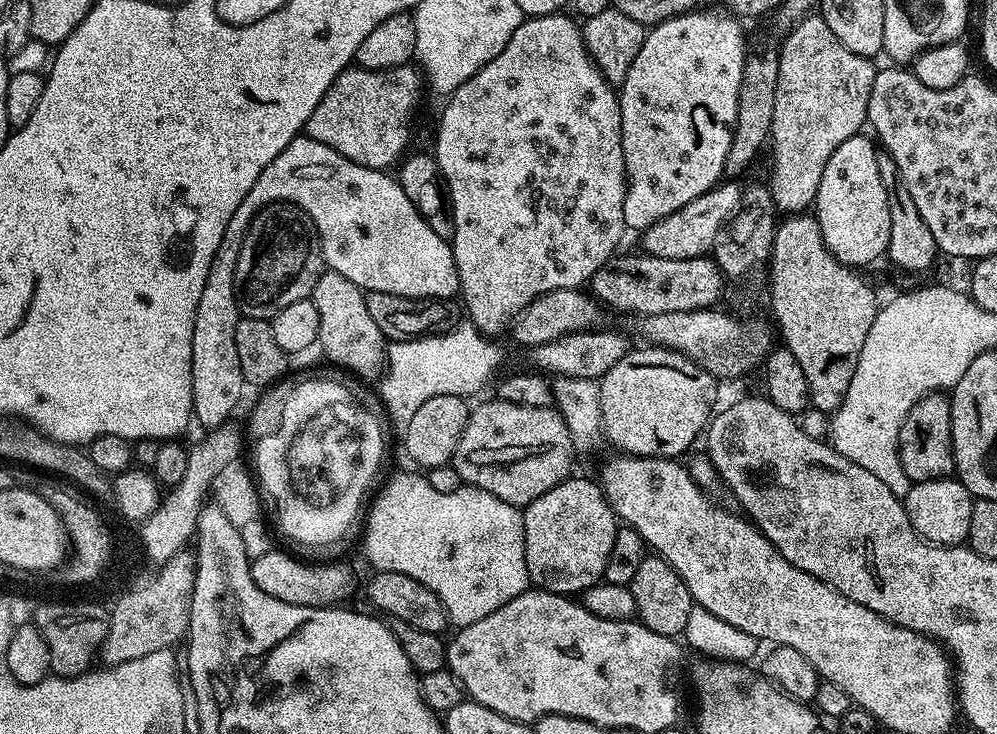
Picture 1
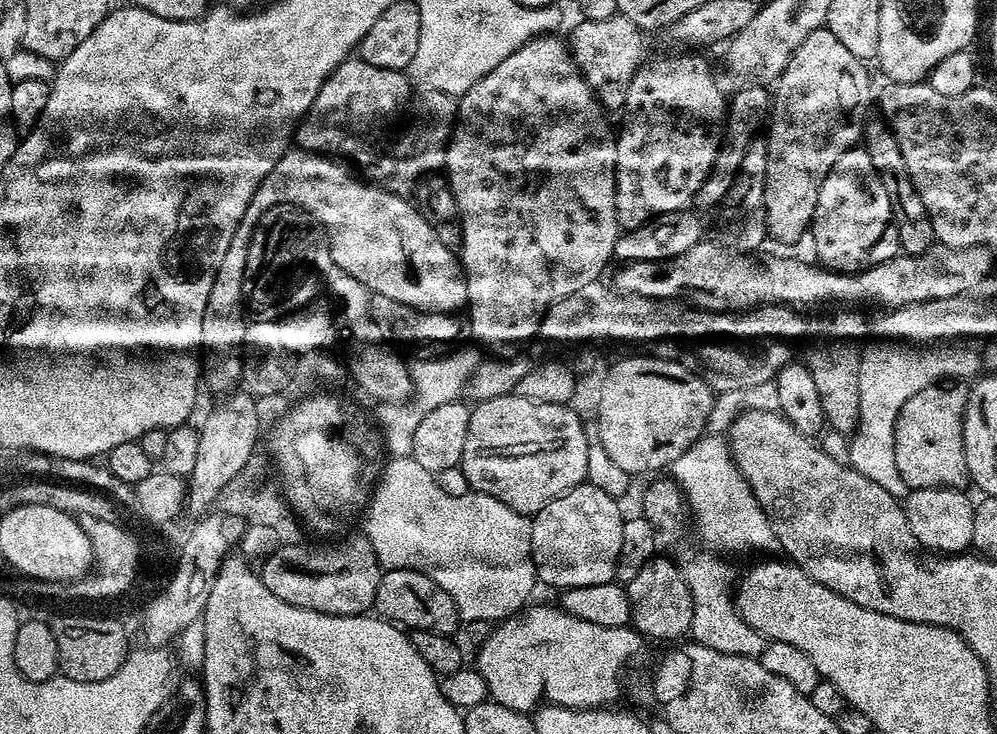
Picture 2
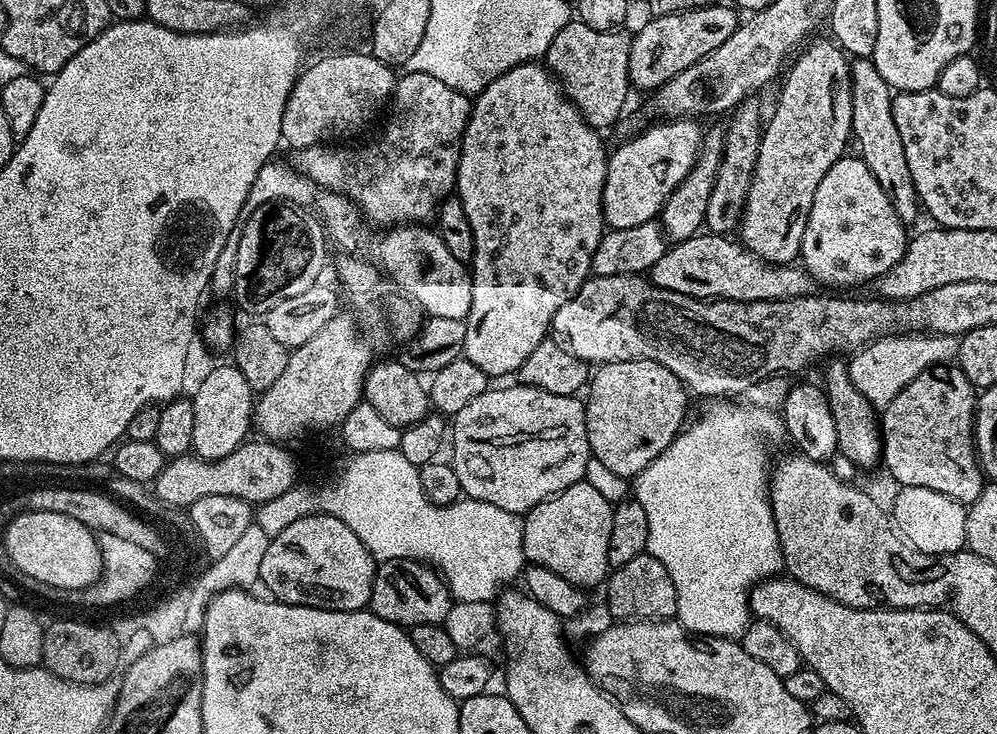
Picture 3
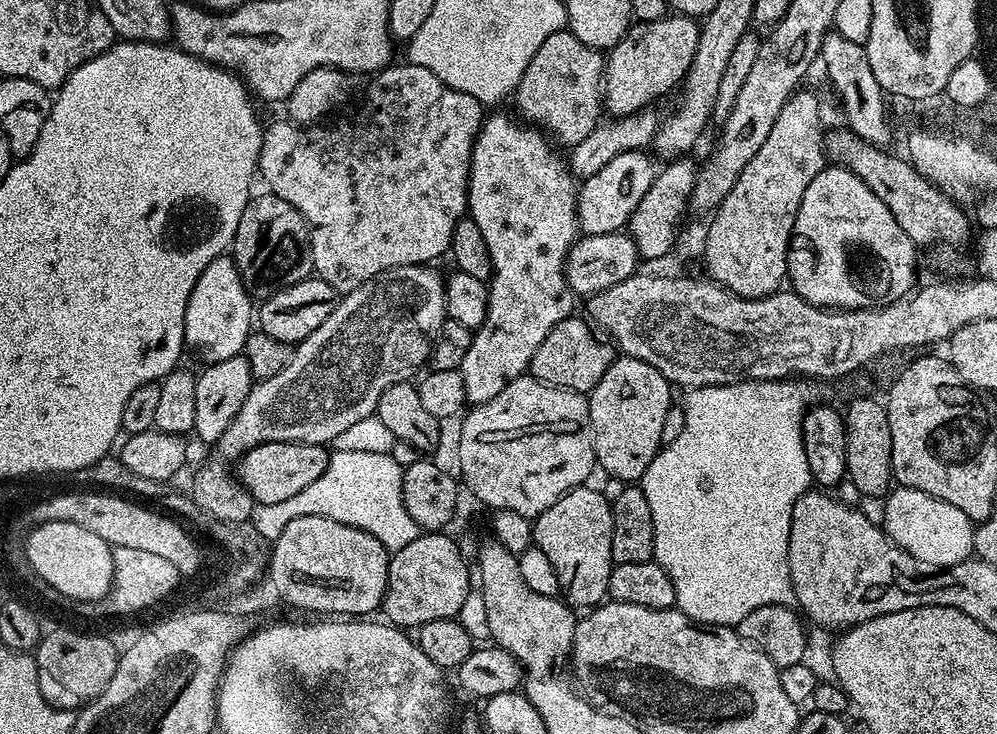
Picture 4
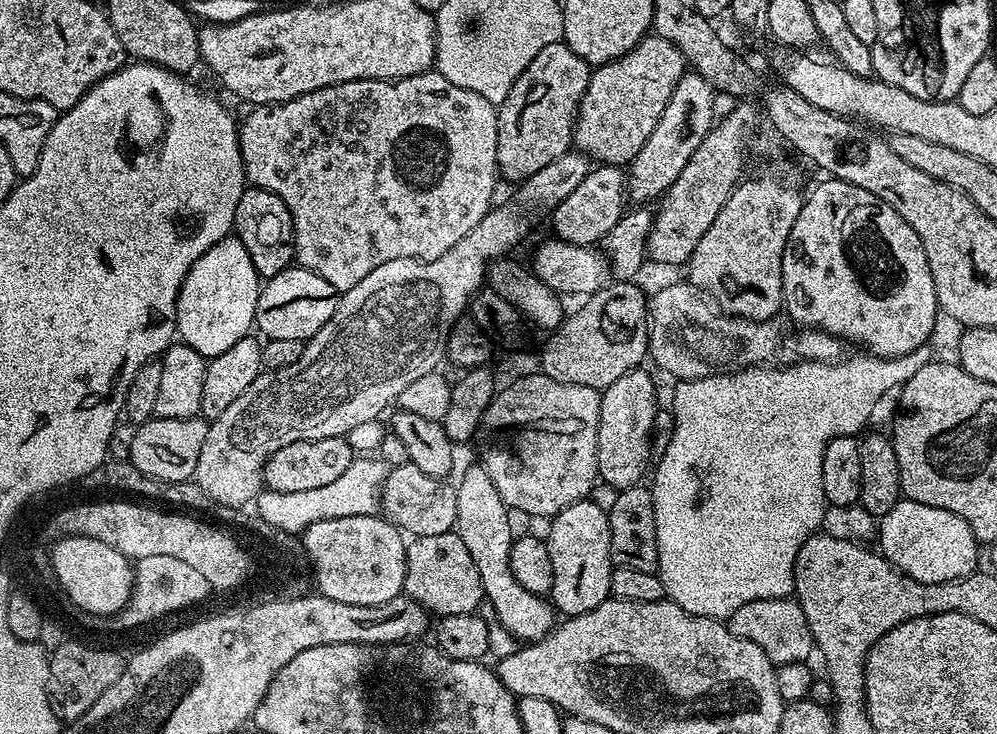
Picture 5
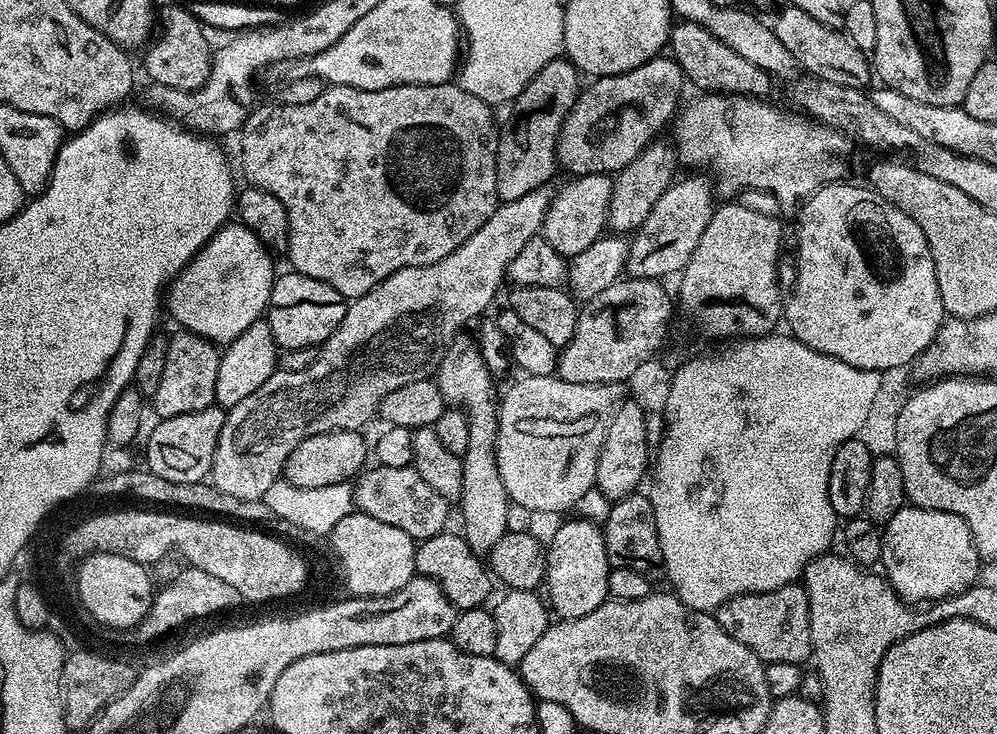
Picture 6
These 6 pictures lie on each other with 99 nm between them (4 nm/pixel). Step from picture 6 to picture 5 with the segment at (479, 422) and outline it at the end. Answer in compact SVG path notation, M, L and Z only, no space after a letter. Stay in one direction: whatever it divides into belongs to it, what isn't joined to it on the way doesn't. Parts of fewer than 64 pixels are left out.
M473 462L464 476L459 477L455 485L456 527L454 531L462 538L466 550L470 550L470 558L474 558L474 566L478 566L478 574L482 578L482 590L485 601L496 611L500 624L520 642L541 640L551 632L557 623L558 616L553 605L545 597L535 596L510 570L510 550L513 537L510 534L509 507L502 502L502 494L498 494L498 486L490 482L490 474L486 474L483 463Z

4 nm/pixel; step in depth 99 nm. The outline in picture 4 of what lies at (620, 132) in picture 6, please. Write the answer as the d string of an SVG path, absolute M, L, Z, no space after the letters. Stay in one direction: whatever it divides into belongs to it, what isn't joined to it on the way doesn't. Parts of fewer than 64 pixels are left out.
M667 14L656 21L644 21L633 23L628 33L613 46L606 56L604 69L604 103L613 117L623 118L633 116L643 108L655 105L659 96L664 96L676 83L687 77L694 54L698 50L701 25L691 16L679 14Z

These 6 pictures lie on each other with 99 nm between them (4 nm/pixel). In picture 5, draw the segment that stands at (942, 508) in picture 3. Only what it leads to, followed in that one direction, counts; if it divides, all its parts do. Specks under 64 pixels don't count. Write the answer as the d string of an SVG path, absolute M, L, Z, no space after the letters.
M907 498L900 499L889 512L879 517L878 548L893 568L923 584L960 580L971 576L978 568L978 542L965 520L958 518L958 514L950 514L950 510L922 506L922 502Z

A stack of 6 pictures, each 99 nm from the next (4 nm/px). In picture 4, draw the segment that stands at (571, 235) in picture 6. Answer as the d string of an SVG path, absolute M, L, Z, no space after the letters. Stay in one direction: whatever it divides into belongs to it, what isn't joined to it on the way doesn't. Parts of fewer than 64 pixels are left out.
M644 150L620 152L618 158L606 162L598 174L579 185L576 197L576 222L579 231L586 236L610 234L621 231L634 214L638 202L642 202L642 194L650 190L656 180L658 164L648 157Z

